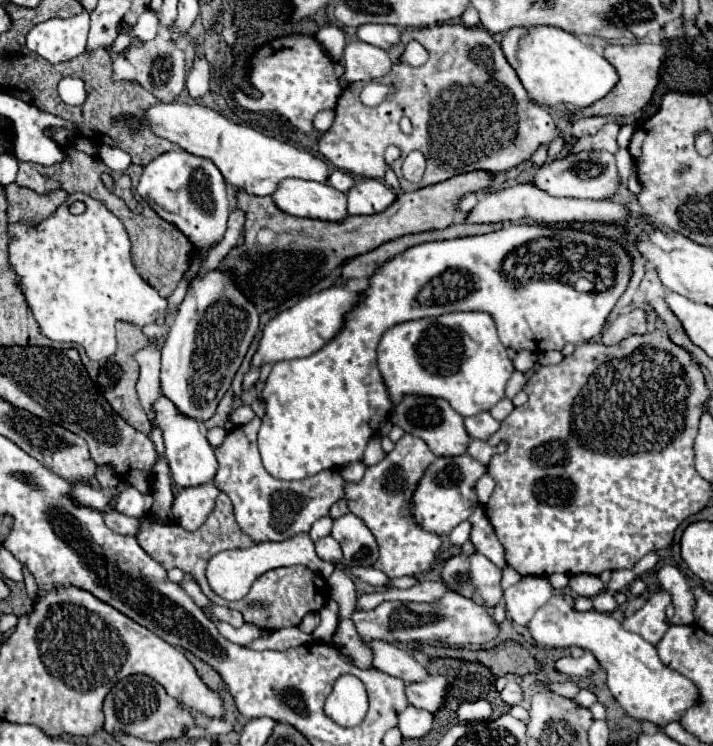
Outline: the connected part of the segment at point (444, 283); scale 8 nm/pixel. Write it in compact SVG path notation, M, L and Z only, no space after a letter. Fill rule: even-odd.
M509 225L489 235L433 241L405 249L383 265L377 265L367 289L363 291L363 299L351 307L343 319L341 331L323 349L303 359L279 361L273 365L261 393L265 401L265 417L257 439L265 469L275 479L293 481L363 459L367 441L379 431L379 423L393 409L389 389L377 367L377 345L383 333L397 323L431 315L439 317L451 311L485 311L495 319L505 347L521 351L519 347L523 345L523 349L535 353L549 349L561 351L565 343L579 345L601 335L609 311L629 283L629 275L631 259L619 243L597 239L575 229L553 229L545 225ZM599 255L617 257L617 269L611 267L611 277L603 275L603 267L597 263ZM577 277L609 281L609 285L601 285L601 289L595 289L593 293L581 293L573 289L573 281L577 281Z

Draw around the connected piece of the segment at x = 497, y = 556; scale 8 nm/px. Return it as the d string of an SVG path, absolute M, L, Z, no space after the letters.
M477 505L477 509L473 511L473 515L469 517L471 527L471 537L469 541L475 545L475 549L485 555L489 561L493 561L499 569L503 569L507 563L505 561L505 553L503 553L503 545L499 543L499 539L495 537L495 531L485 515L485 509L481 505Z

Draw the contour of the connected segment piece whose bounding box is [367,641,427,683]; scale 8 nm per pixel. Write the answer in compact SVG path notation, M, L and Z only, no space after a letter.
M367 641L373 653L373 665L393 677L403 679L405 683L423 681L427 677L425 667L421 667L405 649L387 643L387 641Z

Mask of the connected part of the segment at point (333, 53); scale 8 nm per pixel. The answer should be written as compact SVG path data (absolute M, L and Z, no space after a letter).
M337 25L321 27L315 37L317 37L317 41L325 47L325 51L329 53L331 59L341 61L343 49L345 49L345 35L343 35L343 31L341 31Z

